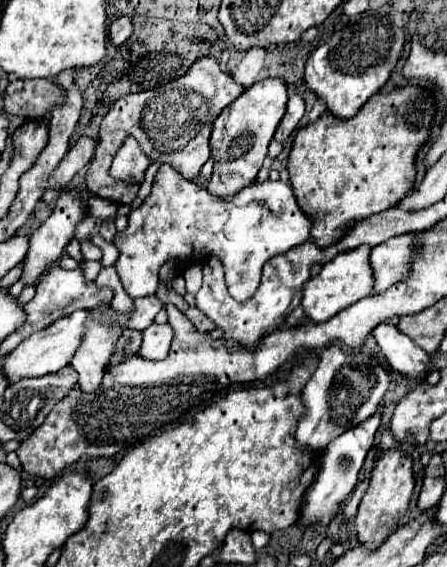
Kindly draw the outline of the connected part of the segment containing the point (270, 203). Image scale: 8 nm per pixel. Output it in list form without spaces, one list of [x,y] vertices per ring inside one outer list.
[[[160,166],[150,196],[142,202],[140,208],[132,210],[128,216],[128,226],[122,232],[116,232],[114,246],[118,248],[120,256],[114,264],[118,278],[126,290],[126,294],[136,300],[144,296],[152,296],[158,290],[158,272],[162,264],[168,260],[176,262],[178,266],[186,268],[190,264],[198,264],[206,258],[218,258],[226,270],[226,284],[230,288],[230,296],[238,302],[252,298],[260,284],[262,266],[278,254],[288,252],[290,248],[304,244],[310,238],[310,220],[300,210],[292,188],[282,180],[266,180],[254,182],[248,188],[242,188],[234,196],[216,198],[206,188],[200,188],[196,182],[186,180],[170,166]]]

